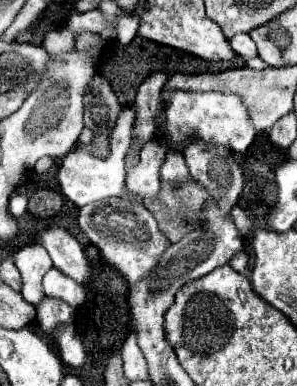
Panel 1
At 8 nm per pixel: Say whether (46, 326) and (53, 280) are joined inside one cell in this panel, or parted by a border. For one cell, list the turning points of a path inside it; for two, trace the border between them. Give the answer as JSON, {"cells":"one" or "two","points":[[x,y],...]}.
{"cells":"two","points":[[46,297],[50,296],[53,298],[60,298],[63,302],[66,302],[67,304],[69,304],[69,306],[72,306],[74,309],[77,310]]}

